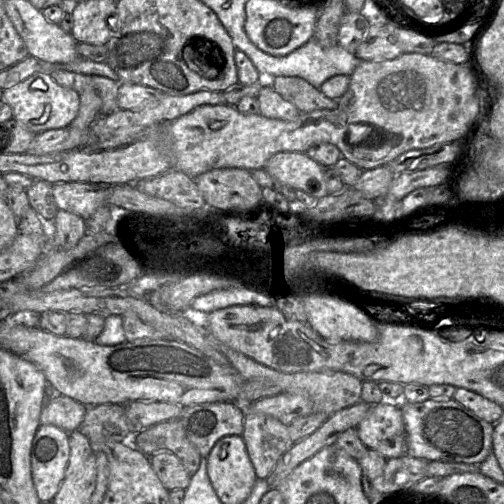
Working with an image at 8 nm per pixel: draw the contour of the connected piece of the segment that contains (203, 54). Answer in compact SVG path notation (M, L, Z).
M201 36L186 43L182 57L190 70L209 80L217 78L226 66L226 57L220 46Z

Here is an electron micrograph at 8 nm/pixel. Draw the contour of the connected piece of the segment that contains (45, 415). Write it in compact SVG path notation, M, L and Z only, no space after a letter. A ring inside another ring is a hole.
M56 394L48 398L43 406L40 423L41 425L54 425L71 433L79 429L86 416L87 408L68 396Z

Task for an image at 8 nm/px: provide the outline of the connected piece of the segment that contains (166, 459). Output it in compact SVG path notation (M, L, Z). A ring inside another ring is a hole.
M159 451L150 457L150 462L161 483L168 491L185 490L189 486L191 476L172 452Z

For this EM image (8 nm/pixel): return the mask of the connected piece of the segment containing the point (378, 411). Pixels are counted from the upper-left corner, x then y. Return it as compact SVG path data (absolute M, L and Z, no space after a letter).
M373 405L356 429L363 444L386 459L407 454L407 432L401 408Z

